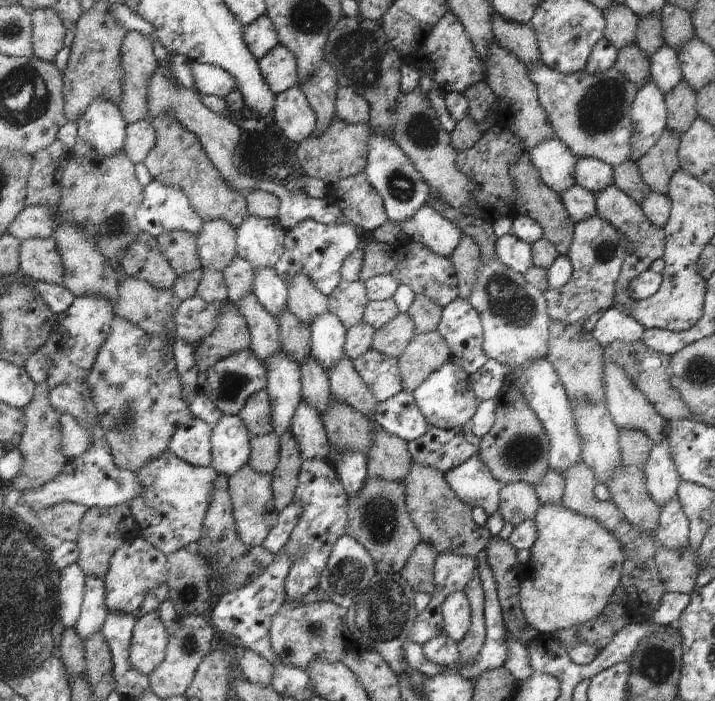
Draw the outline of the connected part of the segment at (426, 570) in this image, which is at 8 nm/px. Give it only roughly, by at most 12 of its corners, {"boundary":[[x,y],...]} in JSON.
{"boundary":[[428,542],[416,544],[399,573],[413,592],[435,590],[438,554]]}

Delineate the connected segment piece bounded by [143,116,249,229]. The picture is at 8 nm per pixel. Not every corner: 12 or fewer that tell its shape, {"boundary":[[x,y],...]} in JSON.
{"boundary":[[172,116],[150,121],[143,163],[180,188],[202,221],[238,228],[245,197],[223,180],[196,134]]}

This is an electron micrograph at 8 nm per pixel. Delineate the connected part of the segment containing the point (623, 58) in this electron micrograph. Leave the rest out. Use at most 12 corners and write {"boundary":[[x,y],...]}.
{"boundary":[[635,42],[617,51],[616,70],[636,86],[651,79],[647,55]]}

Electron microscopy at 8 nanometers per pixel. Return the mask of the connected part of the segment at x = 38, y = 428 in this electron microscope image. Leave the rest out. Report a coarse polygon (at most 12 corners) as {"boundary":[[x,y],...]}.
{"boundary":[[35,384],[17,450],[12,488],[29,490],[56,478],[68,458],[62,414],[48,386]]}

